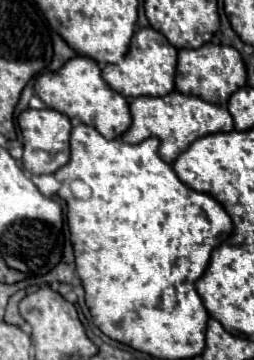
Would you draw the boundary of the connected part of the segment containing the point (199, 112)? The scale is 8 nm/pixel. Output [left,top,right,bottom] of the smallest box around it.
[121,90,235,164]

